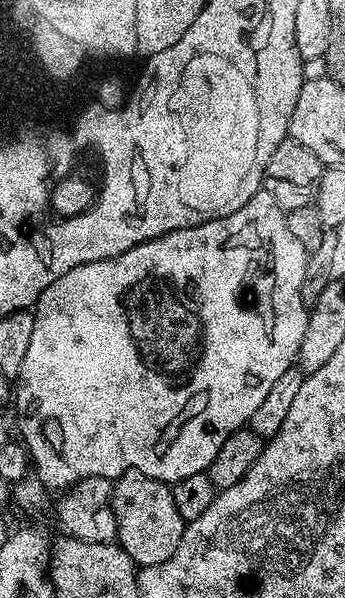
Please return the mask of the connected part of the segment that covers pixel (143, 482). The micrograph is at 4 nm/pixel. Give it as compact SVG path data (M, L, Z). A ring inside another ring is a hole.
M128 471L112 480L113 492L109 510L117 522L116 542L131 557L138 568L159 565L175 553L185 532L186 519L175 509L173 488L170 484L147 477L138 471Z

